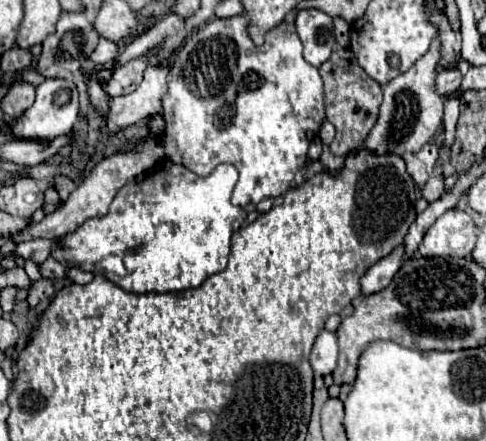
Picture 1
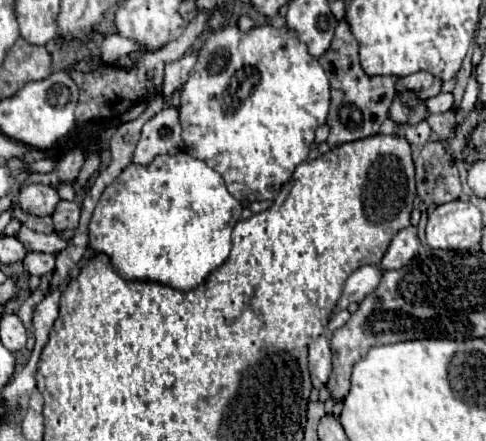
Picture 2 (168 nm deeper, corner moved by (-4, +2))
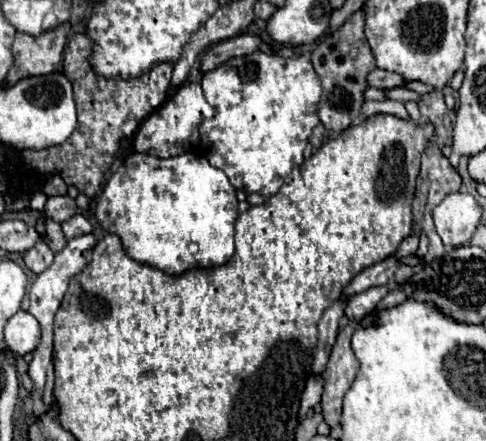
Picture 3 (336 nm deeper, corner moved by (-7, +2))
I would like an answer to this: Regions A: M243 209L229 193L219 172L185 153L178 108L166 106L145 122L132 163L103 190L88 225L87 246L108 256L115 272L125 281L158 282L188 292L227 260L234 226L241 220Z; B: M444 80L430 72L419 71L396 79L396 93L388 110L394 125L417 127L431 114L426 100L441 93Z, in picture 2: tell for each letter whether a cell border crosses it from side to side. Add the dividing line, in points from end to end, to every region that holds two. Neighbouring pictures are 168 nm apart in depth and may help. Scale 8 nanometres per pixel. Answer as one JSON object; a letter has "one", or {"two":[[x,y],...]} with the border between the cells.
{"A":{"two":[[183,151],[172,154],[159,154],[148,164],[144,165],[132,163]]},"B":{"two":[[396,91],[413,89],[425,101]]}}

